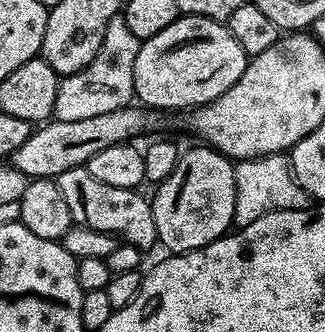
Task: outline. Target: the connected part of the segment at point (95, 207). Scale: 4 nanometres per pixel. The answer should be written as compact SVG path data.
M84 166L64 170L56 178L56 182L60 186L60 194L64 194L64 202L68 202L68 210L75 225L100 230L141 250L147 250L158 244L156 218L150 209L150 200L142 197L141 191L108 186L105 182L92 178L92 174L88 174Z

